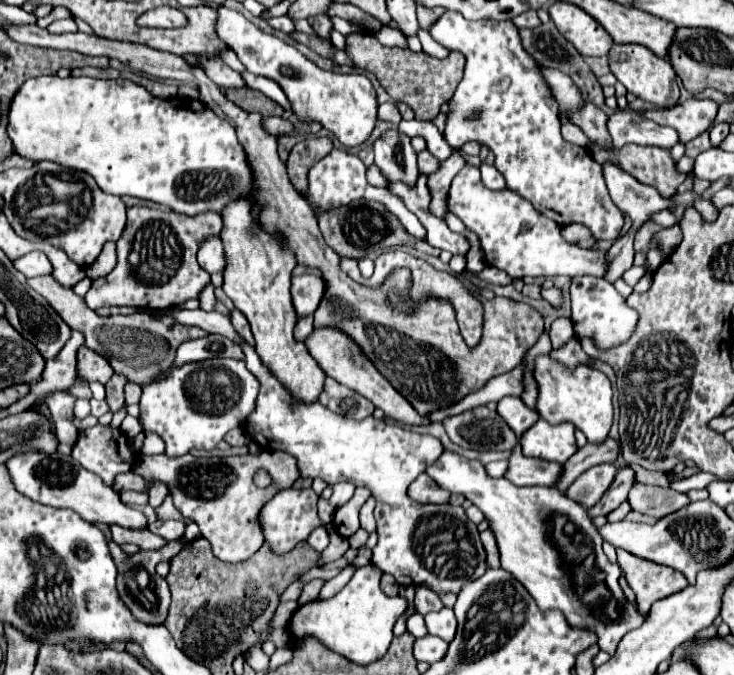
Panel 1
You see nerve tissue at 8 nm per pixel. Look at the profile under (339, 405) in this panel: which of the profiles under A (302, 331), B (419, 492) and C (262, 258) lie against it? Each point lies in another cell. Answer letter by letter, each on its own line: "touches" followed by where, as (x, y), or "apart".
A: apart
B: apart
C: touches (323, 389)

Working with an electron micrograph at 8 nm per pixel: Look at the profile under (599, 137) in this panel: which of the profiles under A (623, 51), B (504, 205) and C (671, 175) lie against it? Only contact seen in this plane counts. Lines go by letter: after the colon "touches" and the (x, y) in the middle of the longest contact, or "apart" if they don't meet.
A: apart
B: apart
C: touches (602, 147)

